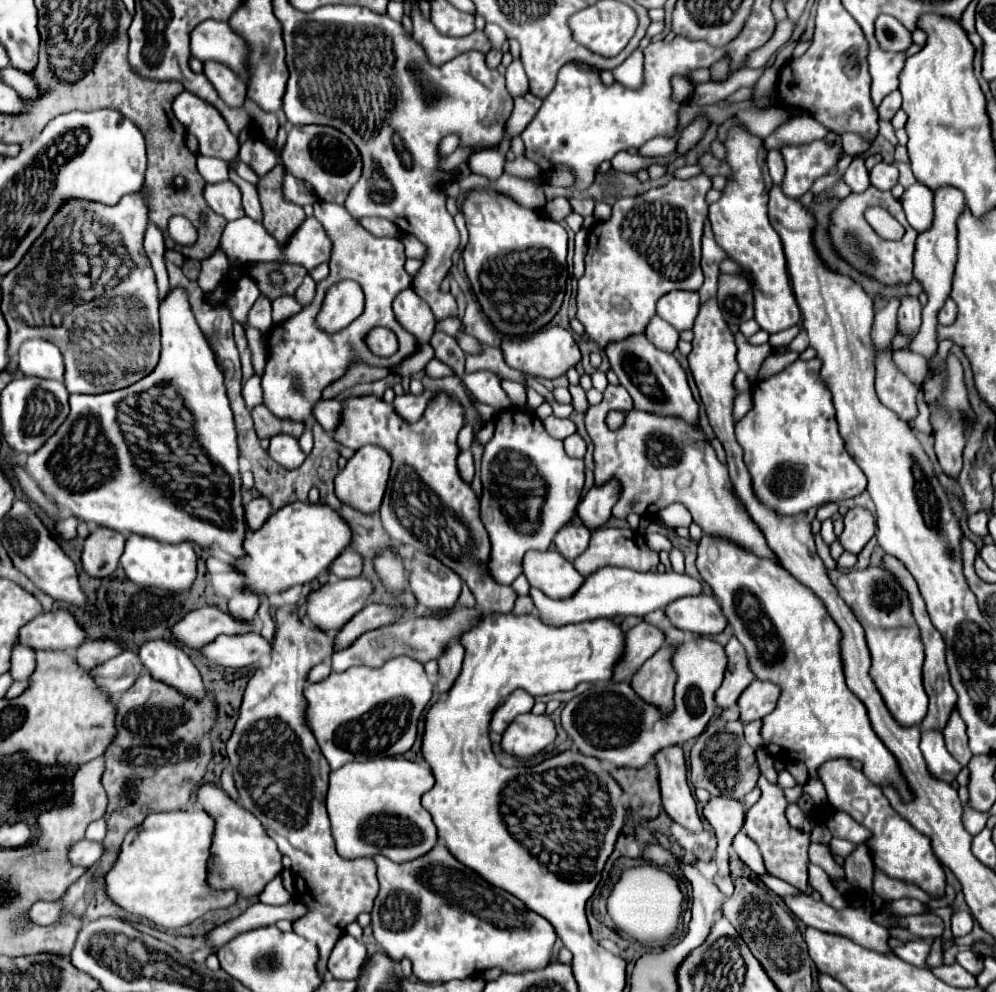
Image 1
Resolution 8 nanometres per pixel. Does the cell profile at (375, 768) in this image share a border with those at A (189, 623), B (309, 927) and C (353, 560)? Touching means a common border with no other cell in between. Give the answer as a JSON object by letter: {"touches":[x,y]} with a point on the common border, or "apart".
{"A":"apart","B":{"touches":[330,827]},"C":"apart"}

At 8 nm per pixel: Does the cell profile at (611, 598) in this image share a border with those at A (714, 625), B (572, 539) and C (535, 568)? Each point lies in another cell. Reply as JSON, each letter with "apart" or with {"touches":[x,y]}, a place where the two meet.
{"A":{"touches":[683,597]},"B":"apart","C":{"touches":[556,598]}}

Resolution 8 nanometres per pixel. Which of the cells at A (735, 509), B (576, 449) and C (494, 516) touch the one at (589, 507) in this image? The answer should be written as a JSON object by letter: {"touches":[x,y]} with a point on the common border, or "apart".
{"A":{"touches":[618,491]},"B":"apart","C":{"touches":[577,506]}}

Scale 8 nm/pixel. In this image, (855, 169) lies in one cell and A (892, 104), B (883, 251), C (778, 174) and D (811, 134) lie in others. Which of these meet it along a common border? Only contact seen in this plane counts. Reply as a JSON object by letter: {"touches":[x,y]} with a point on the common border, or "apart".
{"A":"apart","B":{"touches":[860,192]},"C":"apart","D":"apart"}

